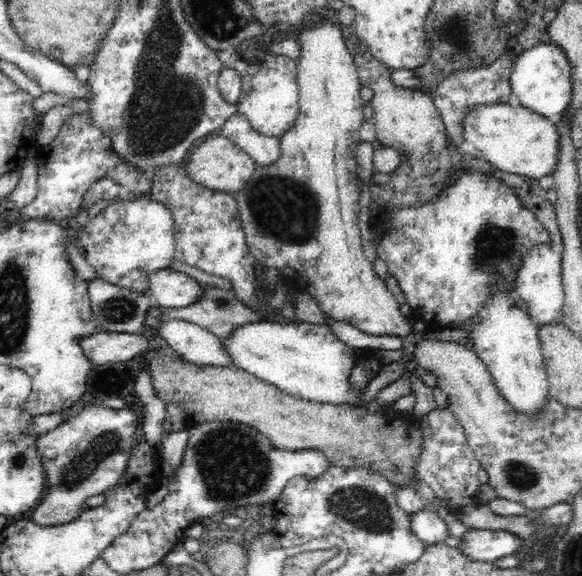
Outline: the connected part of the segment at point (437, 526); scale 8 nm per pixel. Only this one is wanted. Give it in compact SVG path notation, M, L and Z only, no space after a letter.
M423 509L410 514L413 533L426 545L443 543L451 535L447 523L436 512Z

